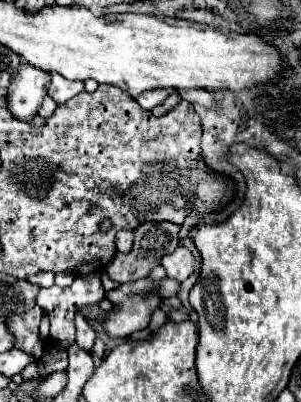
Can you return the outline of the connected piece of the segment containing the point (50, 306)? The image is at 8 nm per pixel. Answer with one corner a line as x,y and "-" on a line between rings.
79,275
71,287
49,287
39,291
39,307
51,315
51,341
59,347
75,343
75,313
85,305
103,301
105,289
99,275

